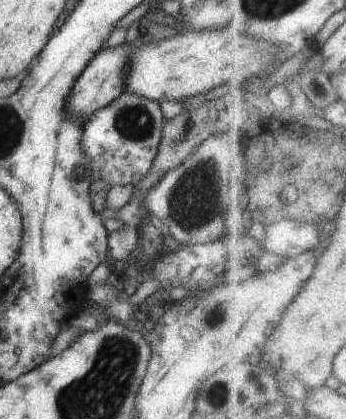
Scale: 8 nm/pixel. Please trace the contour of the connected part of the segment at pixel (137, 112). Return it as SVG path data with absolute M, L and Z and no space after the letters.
M127 89L102 109L96 110L83 126L81 146L92 164L92 178L103 179L111 187L133 184L146 177L162 139L164 114L159 102Z

